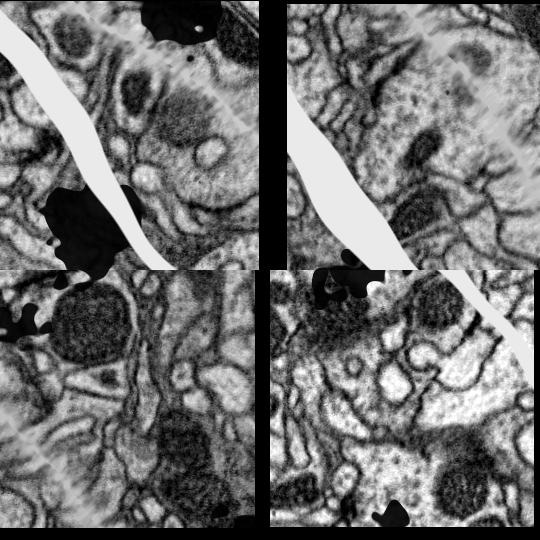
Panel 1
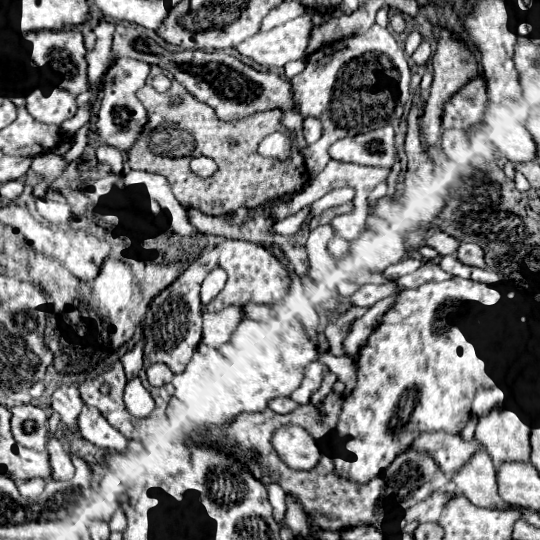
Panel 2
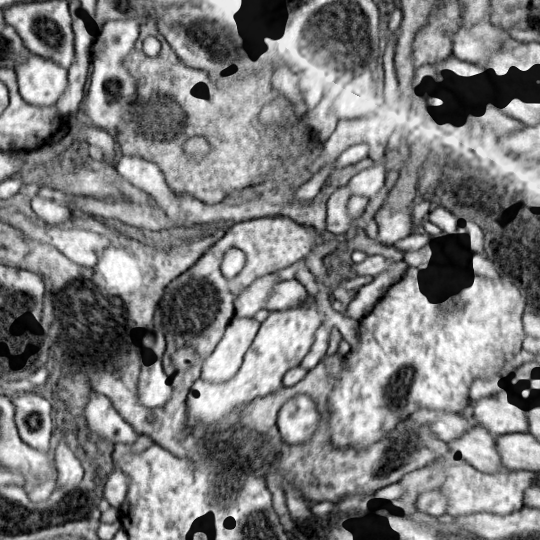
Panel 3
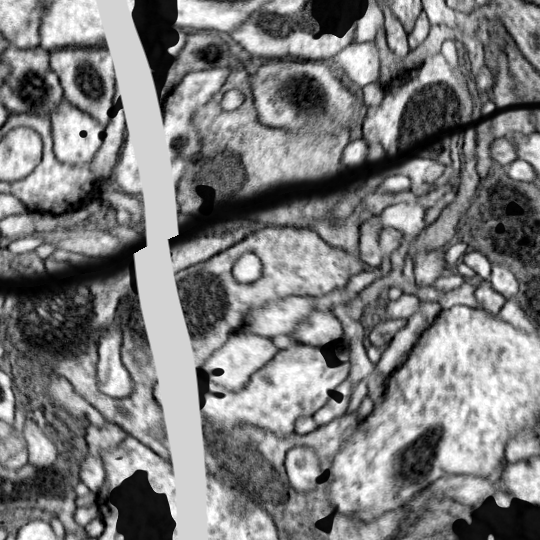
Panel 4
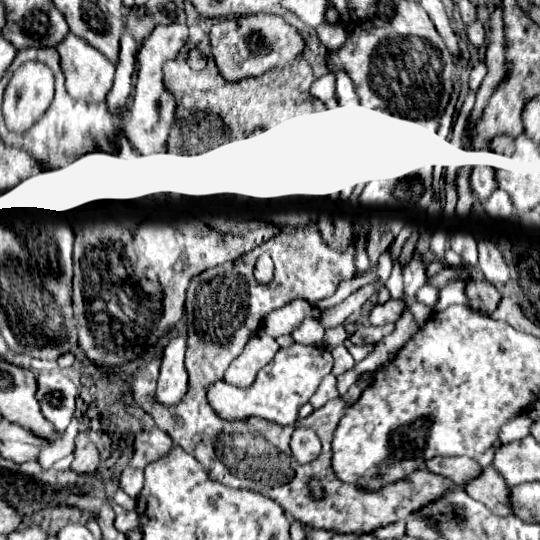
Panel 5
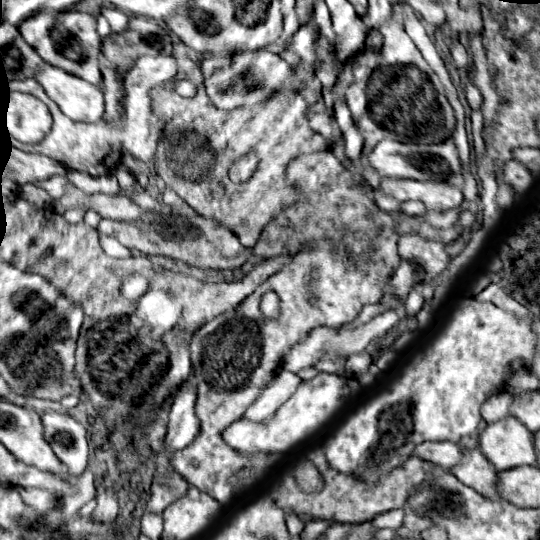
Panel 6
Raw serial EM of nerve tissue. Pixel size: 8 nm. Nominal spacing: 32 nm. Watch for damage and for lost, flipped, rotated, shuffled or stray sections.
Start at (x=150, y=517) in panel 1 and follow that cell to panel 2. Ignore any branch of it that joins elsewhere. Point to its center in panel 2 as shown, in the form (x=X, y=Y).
(x=443, y=242)

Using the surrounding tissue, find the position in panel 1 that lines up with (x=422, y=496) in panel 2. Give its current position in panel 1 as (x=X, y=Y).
(x=429, y=231)

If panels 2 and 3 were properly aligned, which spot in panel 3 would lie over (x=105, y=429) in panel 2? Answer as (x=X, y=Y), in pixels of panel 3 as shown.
(x=116, y=423)

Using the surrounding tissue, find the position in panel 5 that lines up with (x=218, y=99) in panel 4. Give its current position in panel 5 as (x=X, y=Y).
(x=185, y=58)

